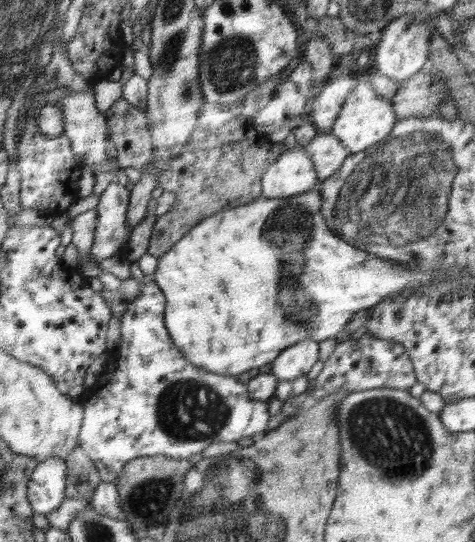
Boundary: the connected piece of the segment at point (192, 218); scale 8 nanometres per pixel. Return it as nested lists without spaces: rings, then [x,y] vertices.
[[[244,110],[233,113],[234,118],[214,130],[214,133],[196,127],[185,147],[182,147],[181,154],[172,156],[172,162],[158,172],[159,186],[176,197],[171,209],[152,226],[147,247],[150,255],[157,258],[164,255],[196,224],[213,214],[261,197],[262,175],[281,153],[275,155],[271,151],[274,145],[254,128],[254,118],[245,118]]]

